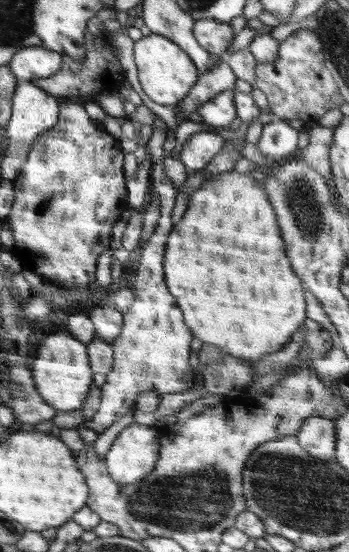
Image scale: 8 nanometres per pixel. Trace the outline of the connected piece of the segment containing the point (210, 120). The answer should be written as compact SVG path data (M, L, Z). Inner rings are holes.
M225 90L208 100L196 110L202 120L214 127L228 127L232 120L237 119L234 90Z

